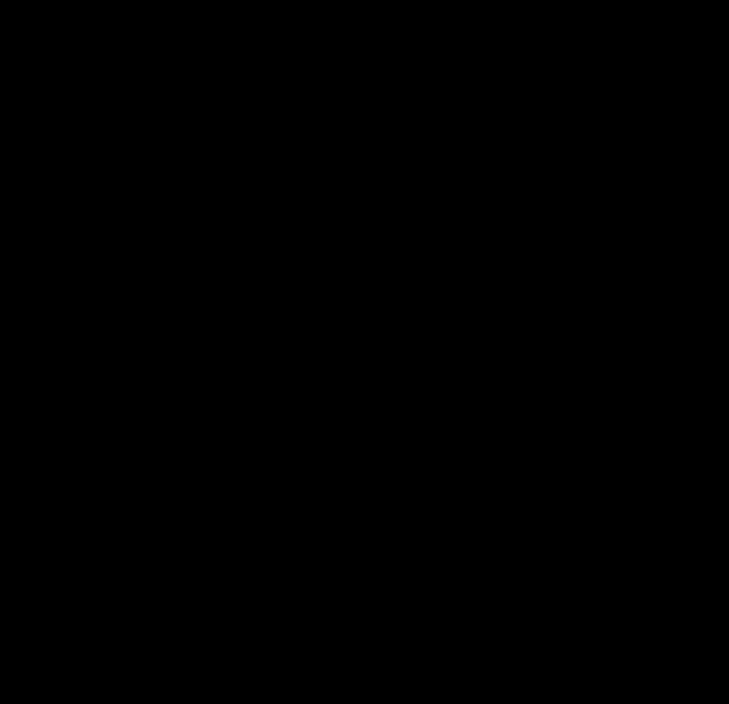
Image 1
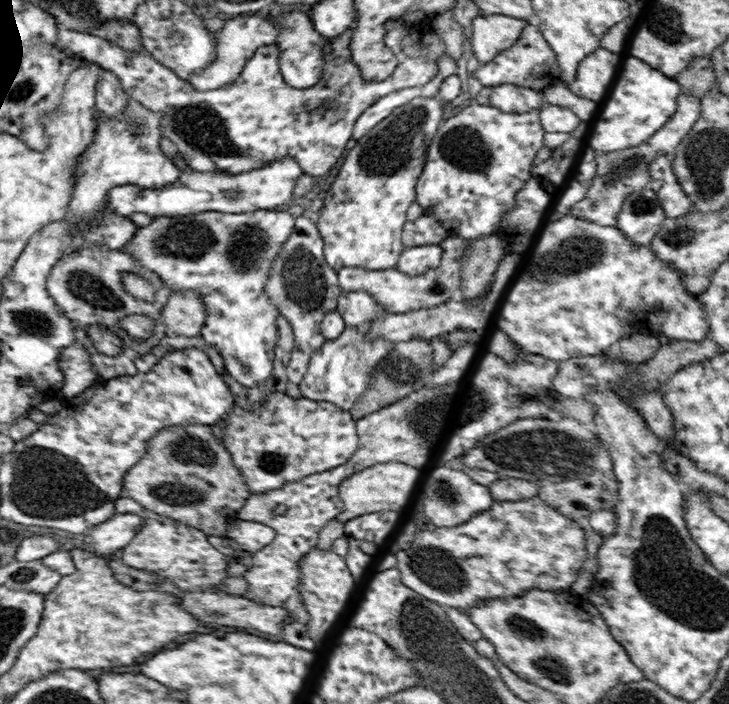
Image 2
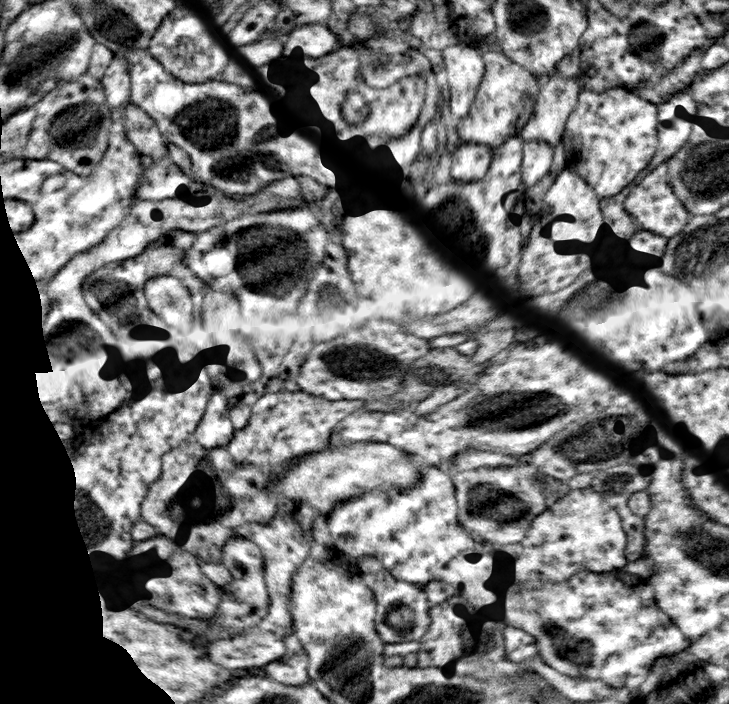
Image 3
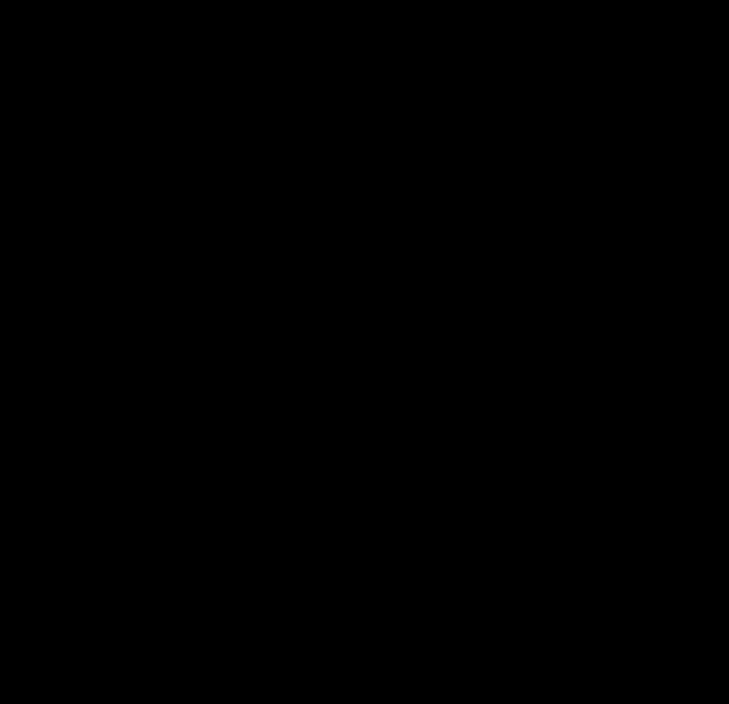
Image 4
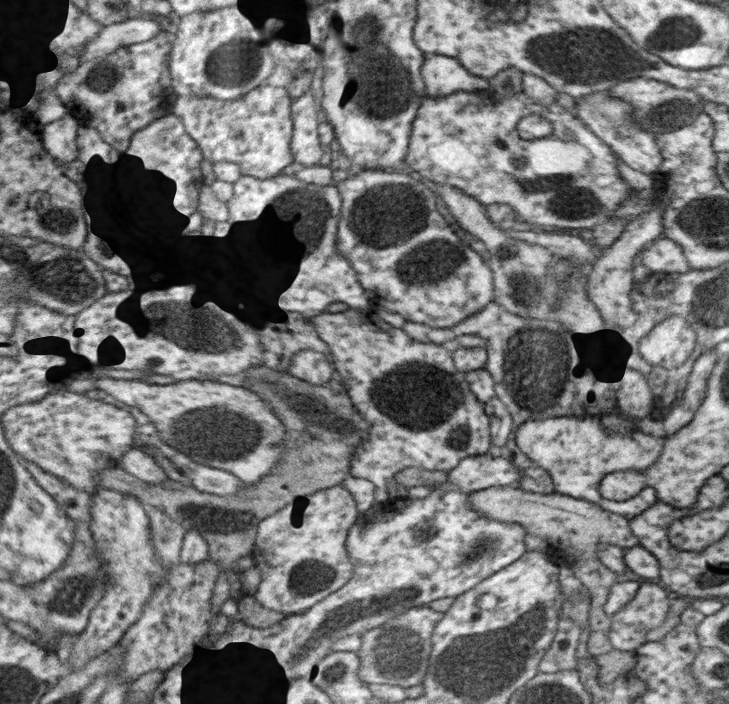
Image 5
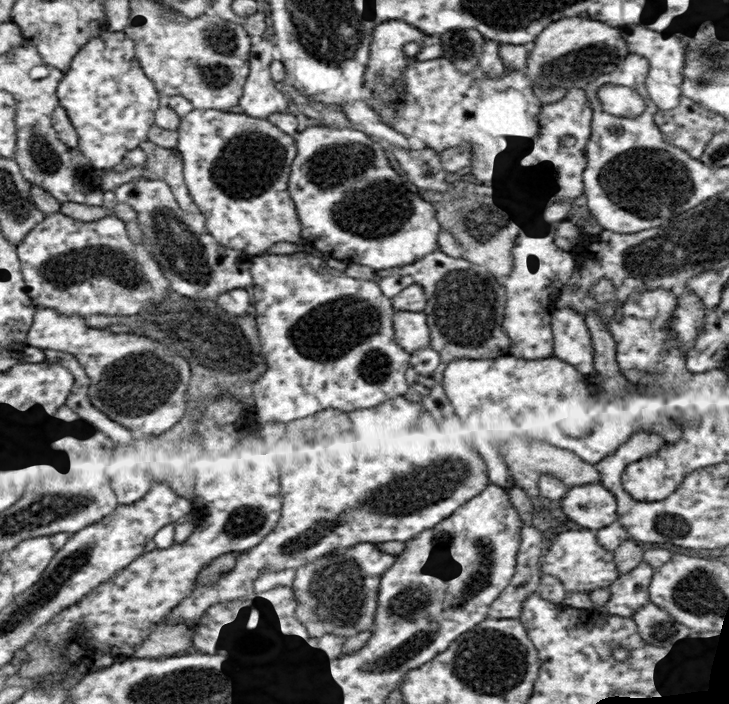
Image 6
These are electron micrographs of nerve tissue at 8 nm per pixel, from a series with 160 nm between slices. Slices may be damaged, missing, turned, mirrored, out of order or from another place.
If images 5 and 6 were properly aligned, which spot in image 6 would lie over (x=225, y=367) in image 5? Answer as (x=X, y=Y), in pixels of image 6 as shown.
(x=161, y=314)

